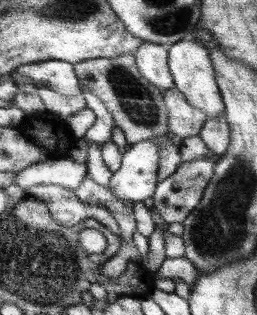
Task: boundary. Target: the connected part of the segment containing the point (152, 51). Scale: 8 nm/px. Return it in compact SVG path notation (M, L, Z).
M143 42L134 52L139 73L163 91L174 87L168 66L168 51L165 45Z

